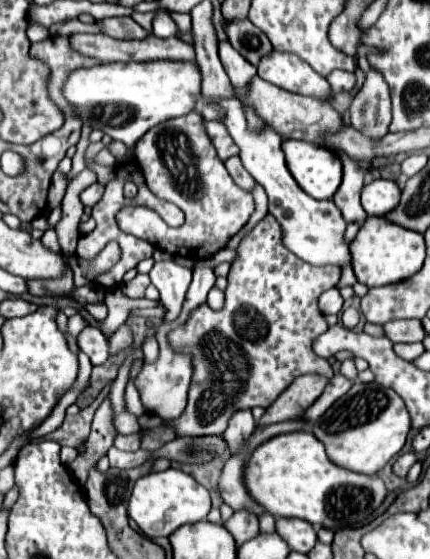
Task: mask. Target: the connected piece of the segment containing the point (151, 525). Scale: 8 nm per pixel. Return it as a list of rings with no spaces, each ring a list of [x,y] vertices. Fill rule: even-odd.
[[[167,469],[159,473],[149,473],[141,477],[131,493],[129,499],[129,517],[137,523],[145,537],[169,537],[175,529],[185,523],[197,523],[207,517],[211,509],[209,491],[199,485],[191,475],[183,473],[181,469]]]

